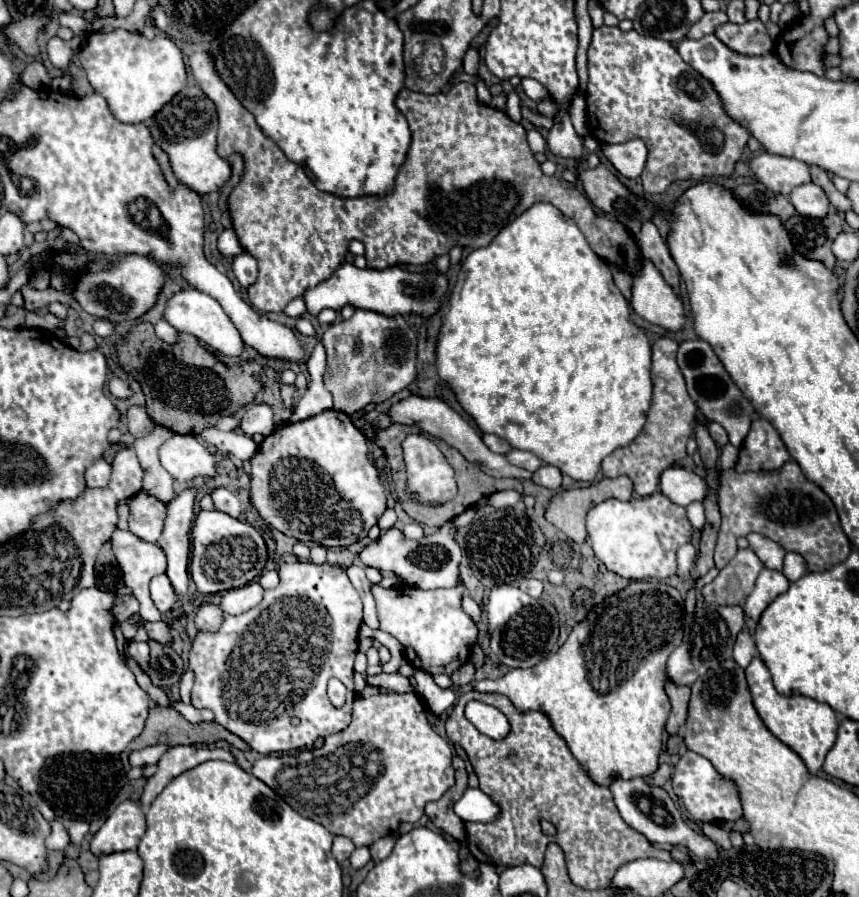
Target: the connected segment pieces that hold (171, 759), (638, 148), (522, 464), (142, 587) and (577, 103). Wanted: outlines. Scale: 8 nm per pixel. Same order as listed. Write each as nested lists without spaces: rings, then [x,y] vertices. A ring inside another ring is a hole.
[[[173,746],[157,762],[157,772],[147,780],[141,794],[141,806],[147,808],[157,794],[179,774],[191,770],[207,760],[227,760],[233,762],[233,756],[221,748],[203,748],[203,746]]]
[[[635,138],[623,144],[603,144],[601,146],[605,158],[623,174],[625,178],[639,178],[647,160],[645,144]]]
[[[509,450],[505,454],[505,458],[513,464],[513,466],[519,466],[523,470],[529,470],[529,472],[535,472],[537,468],[541,468],[541,460],[531,454],[531,452],[525,452],[525,450]]]
[[[115,530],[113,536],[111,536],[111,544],[113,544],[113,552],[115,552],[115,558],[123,570],[123,580],[125,580],[125,586],[133,592],[133,596],[139,600],[141,604],[141,618],[146,621],[158,621],[162,619],[162,614],[155,608],[153,600],[149,598],[149,582],[153,576],[159,576],[159,574],[165,573],[167,568],[167,558],[163,554],[163,550],[155,544],[149,544],[149,542],[143,542],[139,540],[135,534],[131,534],[129,530]]]
[[[575,96],[571,102],[571,122],[575,126],[575,132],[579,136],[587,134],[587,124],[585,124],[585,98]]]

